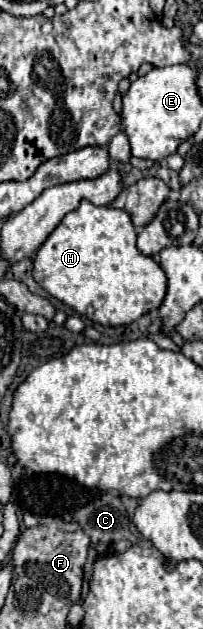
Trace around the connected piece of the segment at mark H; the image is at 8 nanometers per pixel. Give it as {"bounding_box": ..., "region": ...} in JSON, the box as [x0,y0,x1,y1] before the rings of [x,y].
{"bounding_box":[34,201,166,325],"region":[[[82,201],[76,211],[70,211],[60,225],[48,235],[34,255],[34,279],[56,299],[78,311],[80,315],[108,325],[130,325],[144,313],[158,309],[166,295],[166,275],[150,255],[142,255],[136,247],[136,231],[126,211],[112,207],[98,207]]]}

